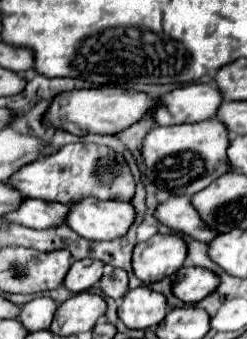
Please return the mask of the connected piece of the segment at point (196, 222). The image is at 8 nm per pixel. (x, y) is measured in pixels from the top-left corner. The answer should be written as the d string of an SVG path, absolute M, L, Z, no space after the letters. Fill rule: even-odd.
M171 196L165 202L157 204L153 216L159 224L165 224L173 232L187 234L199 242L209 242L217 236L215 230L205 228L203 220L199 218L199 214L193 210L189 198L185 198L185 196L177 196L177 198Z

